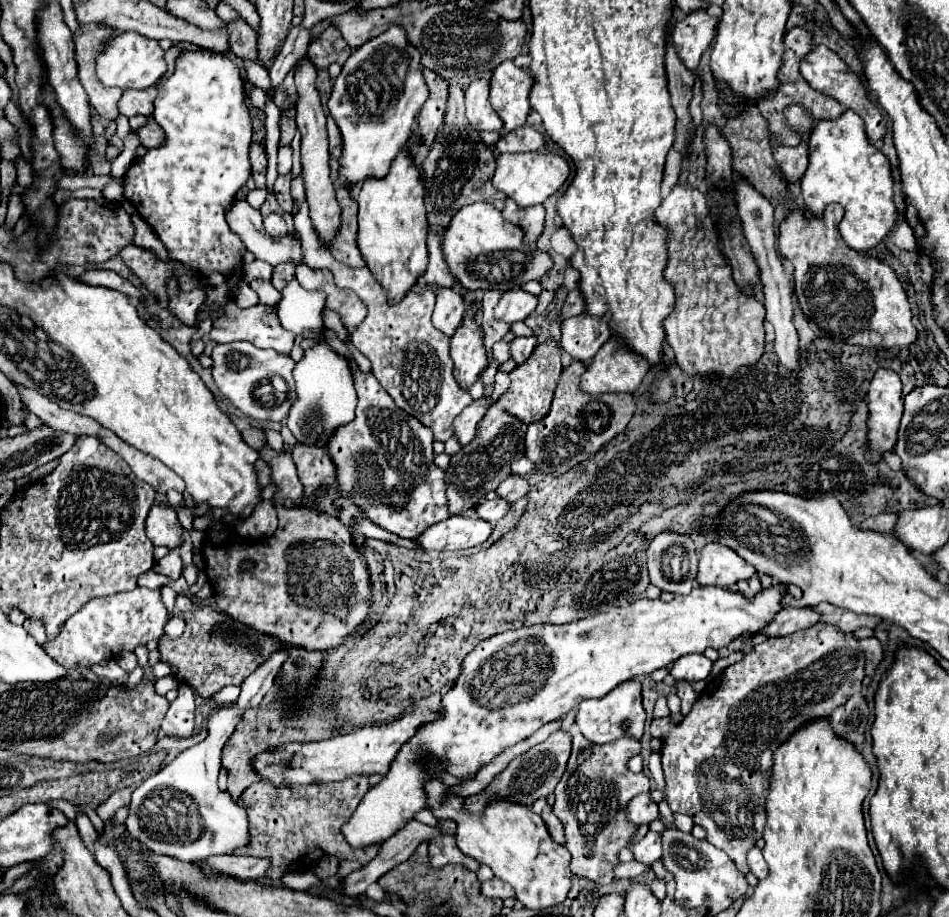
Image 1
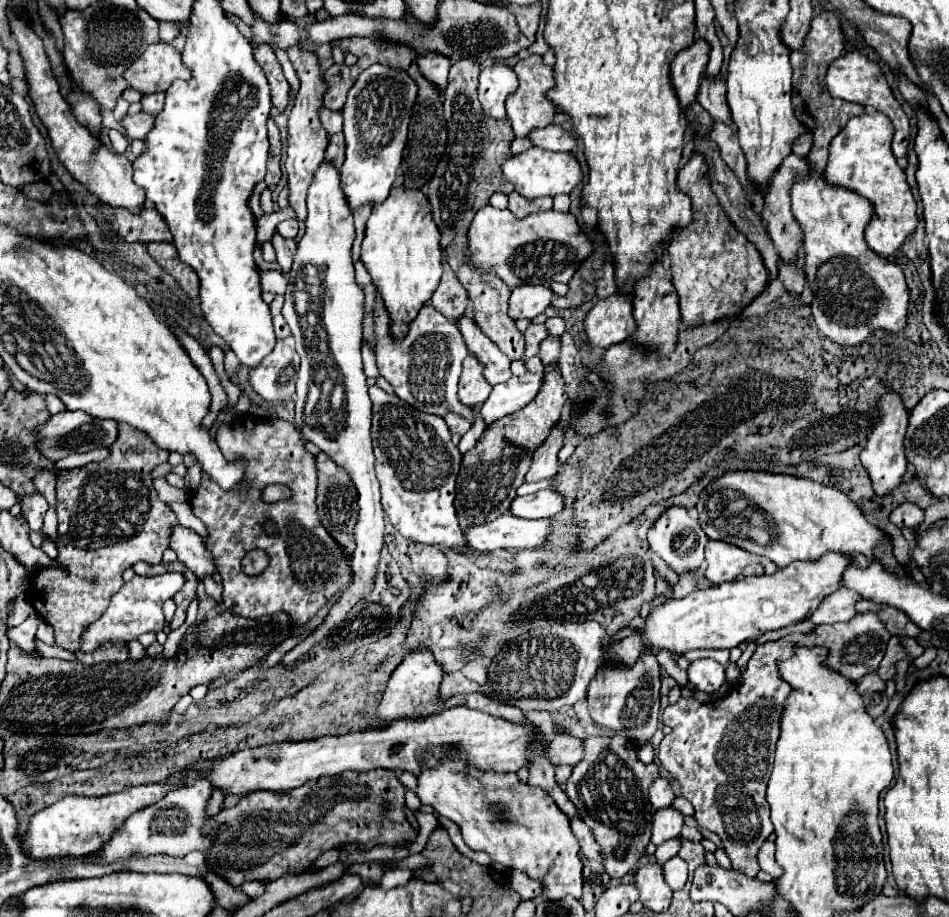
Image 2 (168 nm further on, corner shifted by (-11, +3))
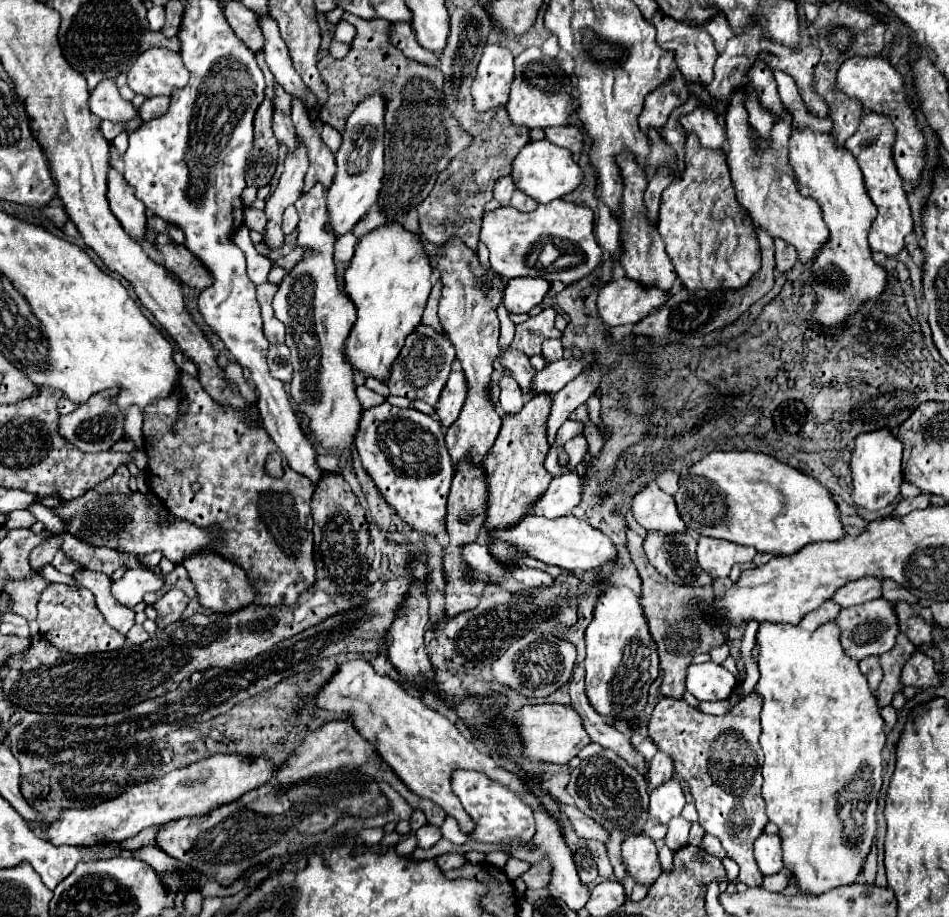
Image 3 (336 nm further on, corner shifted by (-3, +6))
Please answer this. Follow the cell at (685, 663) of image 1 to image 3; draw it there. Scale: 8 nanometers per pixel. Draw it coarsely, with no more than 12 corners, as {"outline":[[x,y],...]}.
{"outline":[[689,665],[697,701],[729,699],[737,681],[721,665]]}

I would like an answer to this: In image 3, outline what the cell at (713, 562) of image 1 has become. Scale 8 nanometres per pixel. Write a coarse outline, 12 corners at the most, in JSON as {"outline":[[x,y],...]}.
{"outline":[[699,537],[697,559],[713,579],[755,557],[753,547]]}

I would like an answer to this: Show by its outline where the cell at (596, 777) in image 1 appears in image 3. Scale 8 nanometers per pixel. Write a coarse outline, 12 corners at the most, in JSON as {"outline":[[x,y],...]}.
{"outline":[[613,751],[583,759],[567,793],[609,831],[617,881],[621,839],[641,833],[645,777]]}

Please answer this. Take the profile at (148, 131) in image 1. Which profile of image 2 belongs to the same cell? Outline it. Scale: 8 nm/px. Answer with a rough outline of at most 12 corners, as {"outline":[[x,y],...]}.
{"outline":[[139,112],[125,116],[127,136],[145,138],[155,124],[155,116]]}

